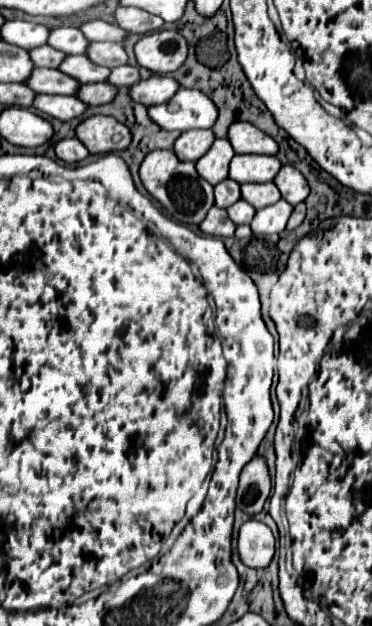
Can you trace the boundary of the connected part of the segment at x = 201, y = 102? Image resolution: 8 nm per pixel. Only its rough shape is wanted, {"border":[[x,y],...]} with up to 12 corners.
{"border":[[180,88],[148,114],[164,130],[212,128],[218,108]]}

